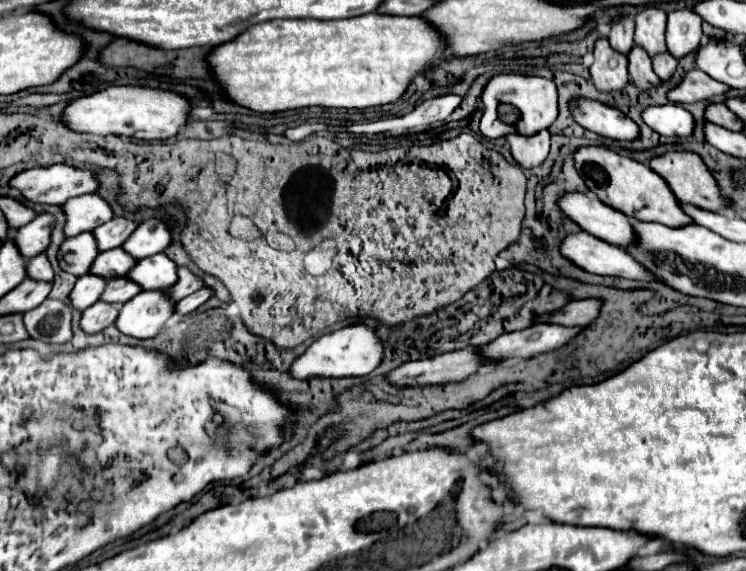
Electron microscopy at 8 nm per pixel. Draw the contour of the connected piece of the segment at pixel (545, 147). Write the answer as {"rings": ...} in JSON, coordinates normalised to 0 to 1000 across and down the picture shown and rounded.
{"rings":[[[732,226],[721,229],[718,236],[710,236],[710,240],[689,233],[689,236],[681,236],[678,243],[684,250],[686,275],[702,296],[721,292],[721,285],[729,285],[729,278],[735,275],[735,264],[737,264],[737,233]]]}

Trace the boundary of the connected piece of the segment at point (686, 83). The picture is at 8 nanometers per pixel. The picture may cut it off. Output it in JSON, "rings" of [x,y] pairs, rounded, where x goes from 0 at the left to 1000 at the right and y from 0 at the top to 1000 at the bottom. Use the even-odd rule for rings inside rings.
{"rings":[[[928,121],[920,128],[917,142],[895,163],[895,173],[901,180],[933,180],[933,177],[952,177],[952,170],[973,166],[979,152],[973,145],[965,145],[946,131],[938,121]]]}

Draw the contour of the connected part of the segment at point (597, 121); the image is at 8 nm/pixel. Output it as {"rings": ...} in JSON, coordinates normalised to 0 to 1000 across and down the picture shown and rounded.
{"rings":[[[775,173],[767,180],[764,191],[769,198],[769,208],[788,229],[796,229],[823,247],[858,243],[858,222],[845,205],[839,205],[834,194],[823,187],[812,187],[802,177]]]}

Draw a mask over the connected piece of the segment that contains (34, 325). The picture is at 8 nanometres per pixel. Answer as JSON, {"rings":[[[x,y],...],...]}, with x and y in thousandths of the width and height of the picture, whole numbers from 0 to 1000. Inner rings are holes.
{"rings":[[[64,520],[56,534],[35,545],[32,569],[40,590],[62,601],[88,601],[97,594],[97,534]]]}

